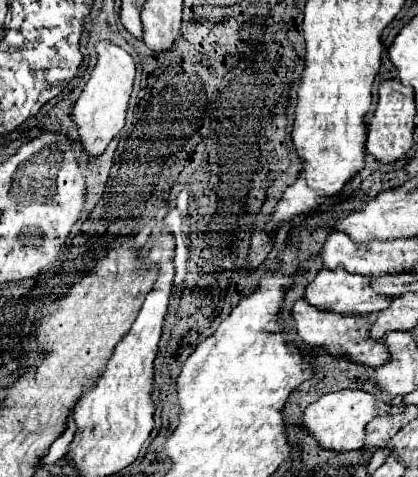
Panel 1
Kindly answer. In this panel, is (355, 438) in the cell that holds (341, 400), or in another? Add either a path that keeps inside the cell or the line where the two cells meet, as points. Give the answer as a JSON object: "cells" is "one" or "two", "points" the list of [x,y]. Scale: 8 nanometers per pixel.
{"cells":"one","points":[[350,419]]}

